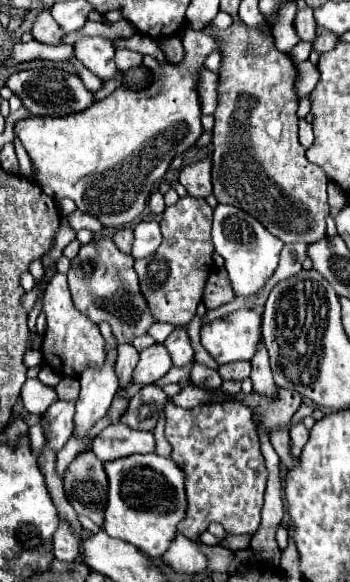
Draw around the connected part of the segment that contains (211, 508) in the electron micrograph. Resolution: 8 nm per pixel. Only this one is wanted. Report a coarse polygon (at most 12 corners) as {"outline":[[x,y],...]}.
{"outline":[[168,400],[187,474],[179,532],[261,524],[267,468],[249,408]]}

